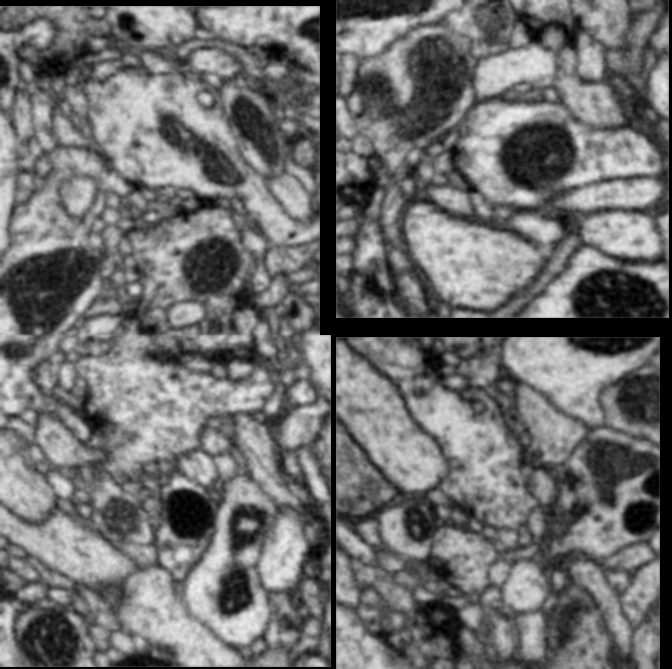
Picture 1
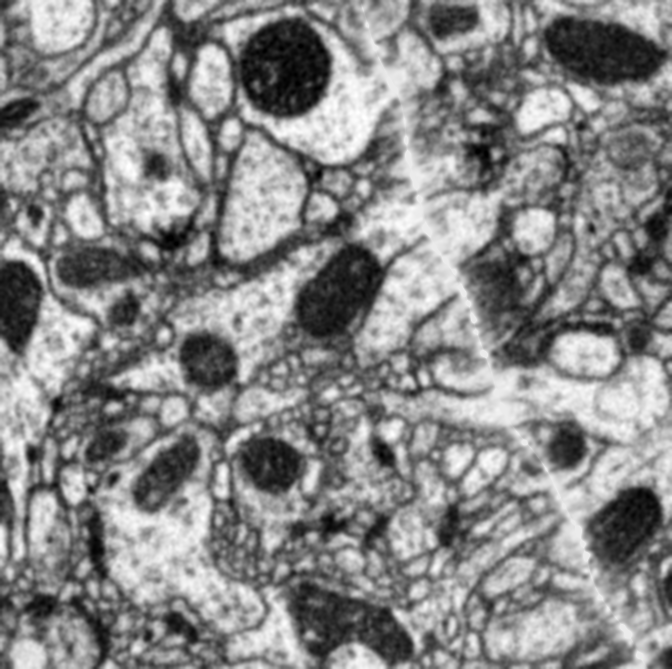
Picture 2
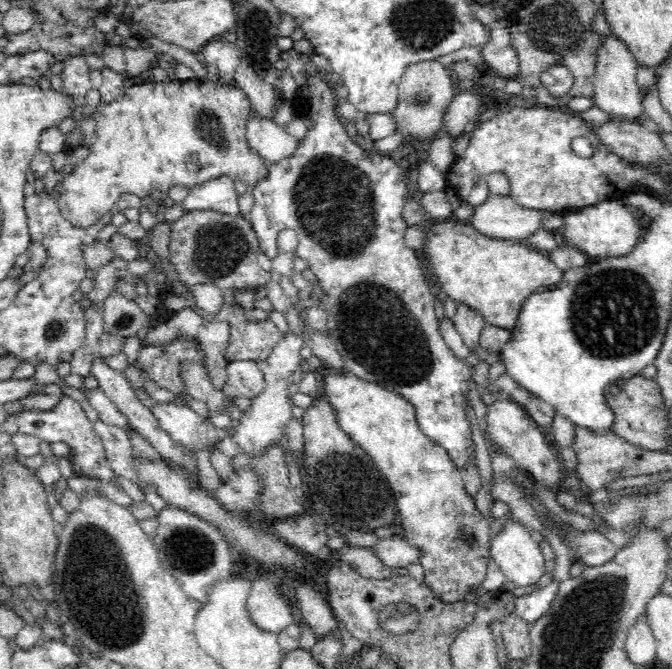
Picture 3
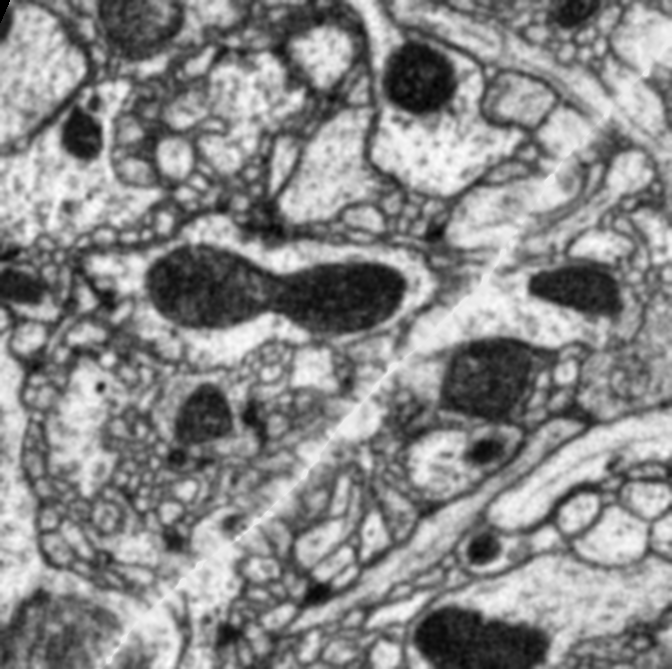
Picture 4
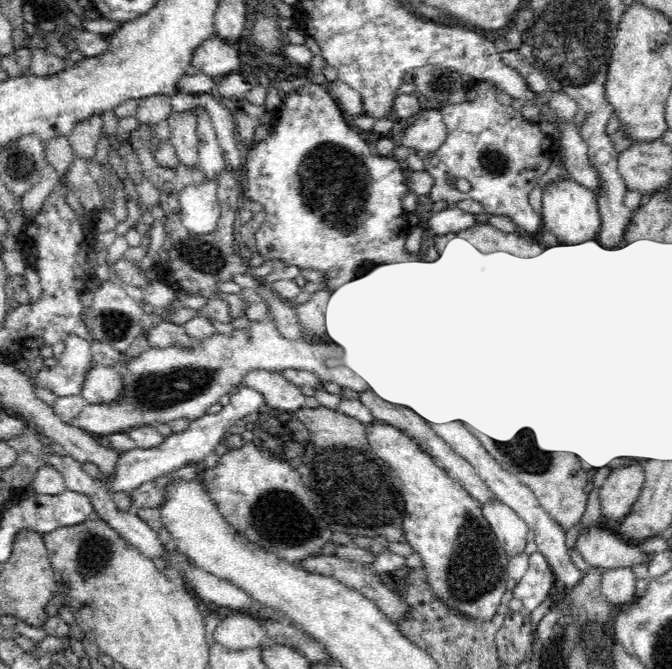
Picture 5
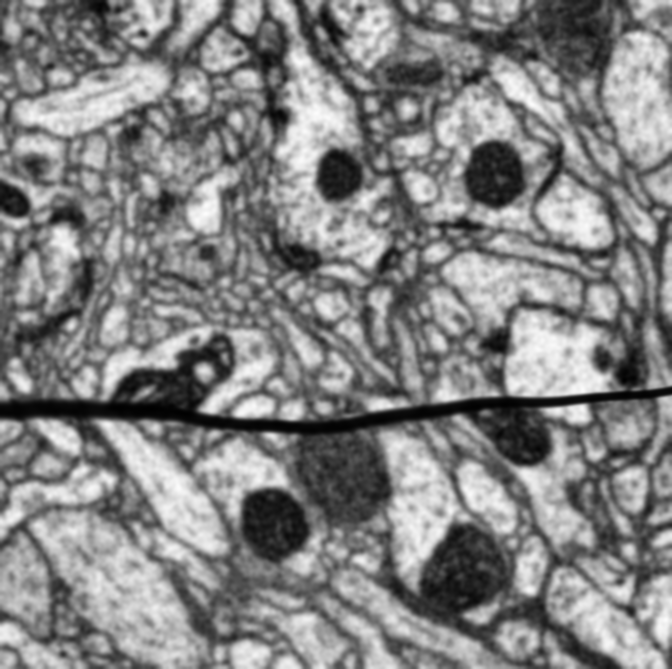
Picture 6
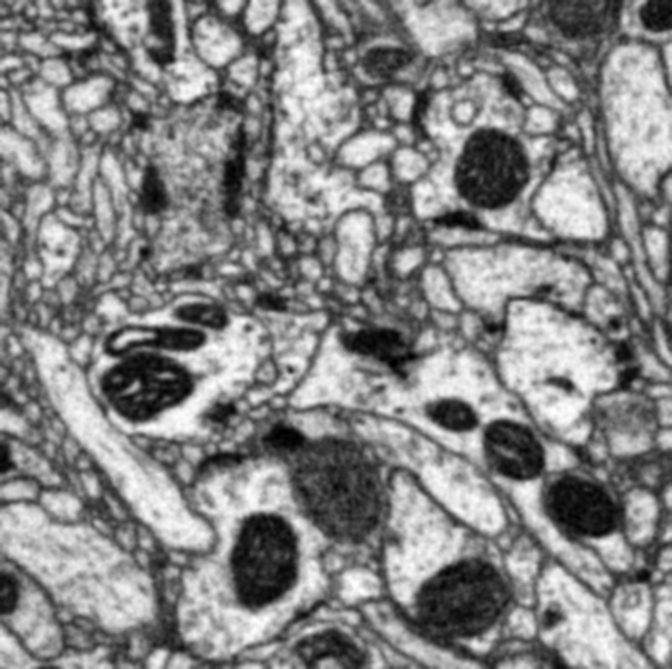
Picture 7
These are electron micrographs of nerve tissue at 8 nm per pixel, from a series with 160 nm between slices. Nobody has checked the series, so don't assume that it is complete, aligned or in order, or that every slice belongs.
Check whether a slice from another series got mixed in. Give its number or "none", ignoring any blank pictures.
none

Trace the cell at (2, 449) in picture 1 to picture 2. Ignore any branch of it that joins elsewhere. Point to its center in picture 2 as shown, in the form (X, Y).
(553, 627)

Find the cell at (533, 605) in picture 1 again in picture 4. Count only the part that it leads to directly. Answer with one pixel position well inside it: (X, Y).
(608, 246)

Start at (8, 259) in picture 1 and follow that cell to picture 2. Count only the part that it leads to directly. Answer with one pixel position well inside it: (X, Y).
(315, 624)

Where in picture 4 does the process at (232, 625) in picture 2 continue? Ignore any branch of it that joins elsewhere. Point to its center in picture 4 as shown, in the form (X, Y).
(78, 453)

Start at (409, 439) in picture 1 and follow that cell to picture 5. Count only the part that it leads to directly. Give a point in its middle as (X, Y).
(465, 565)

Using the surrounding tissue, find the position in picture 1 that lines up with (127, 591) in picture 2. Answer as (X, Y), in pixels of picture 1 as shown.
(96, 94)

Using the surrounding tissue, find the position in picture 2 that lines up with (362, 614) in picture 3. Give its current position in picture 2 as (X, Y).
(608, 270)

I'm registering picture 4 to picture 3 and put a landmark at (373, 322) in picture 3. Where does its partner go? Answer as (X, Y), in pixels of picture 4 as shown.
(333, 302)

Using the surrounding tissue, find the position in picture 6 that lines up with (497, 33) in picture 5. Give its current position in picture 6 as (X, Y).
(498, 24)

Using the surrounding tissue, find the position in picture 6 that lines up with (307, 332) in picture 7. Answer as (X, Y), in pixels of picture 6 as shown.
(307, 343)

